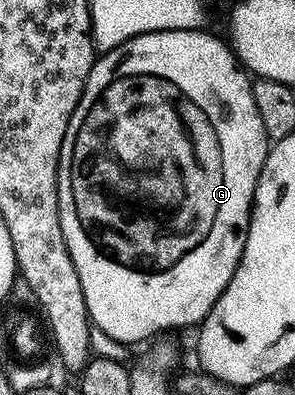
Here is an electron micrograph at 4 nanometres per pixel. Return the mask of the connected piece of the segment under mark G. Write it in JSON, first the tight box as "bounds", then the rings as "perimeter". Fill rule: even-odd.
{"bounds":[59,29,269,347],"perimeter":[[[161,29],[150,33],[143,33],[130,38],[115,49],[108,49],[96,60],[91,69],[89,79],[83,88],[81,99],[69,119],[69,127],[65,131],[65,139],[61,143],[61,155],[59,156],[59,218],[61,219],[61,231],[65,235],[65,243],[69,255],[73,259],[73,267],[77,271],[77,279],[81,283],[81,291],[85,295],[87,315],[92,324],[105,334],[117,341],[122,341],[128,347],[134,346],[134,341],[146,342],[156,335],[163,335],[166,329],[183,329],[186,325],[198,326],[207,317],[209,310],[215,305],[215,300],[225,291],[229,279],[235,274],[235,268],[239,266],[239,260],[243,254],[243,248],[247,242],[247,232],[251,226],[251,211],[255,204],[255,188],[259,182],[259,176],[263,170],[263,164],[267,158],[269,142],[265,135],[265,127],[261,123],[261,115],[257,115],[257,103],[253,103],[253,91],[251,90],[252,78],[245,72],[244,66],[237,60],[230,44],[211,33],[203,33],[198,29]]]}

